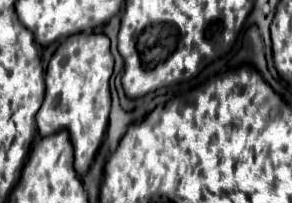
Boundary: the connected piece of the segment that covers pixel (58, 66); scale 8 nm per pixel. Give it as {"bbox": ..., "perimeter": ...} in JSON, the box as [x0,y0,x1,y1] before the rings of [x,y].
{"bbox":[36,33,114,177],"perimeter":[[[76,33],[70,35],[64,45],[52,55],[48,69],[46,69],[46,97],[36,113],[36,123],[38,123],[38,133],[40,137],[52,135],[56,131],[66,129],[70,133],[74,151],[76,151],[76,173],[82,177],[86,175],[90,163],[94,161],[94,155],[102,143],[102,137],[106,133],[108,125],[108,113],[110,113],[110,89],[108,81],[112,77],[114,69],[114,59],[110,53],[110,39],[102,33]]]}

